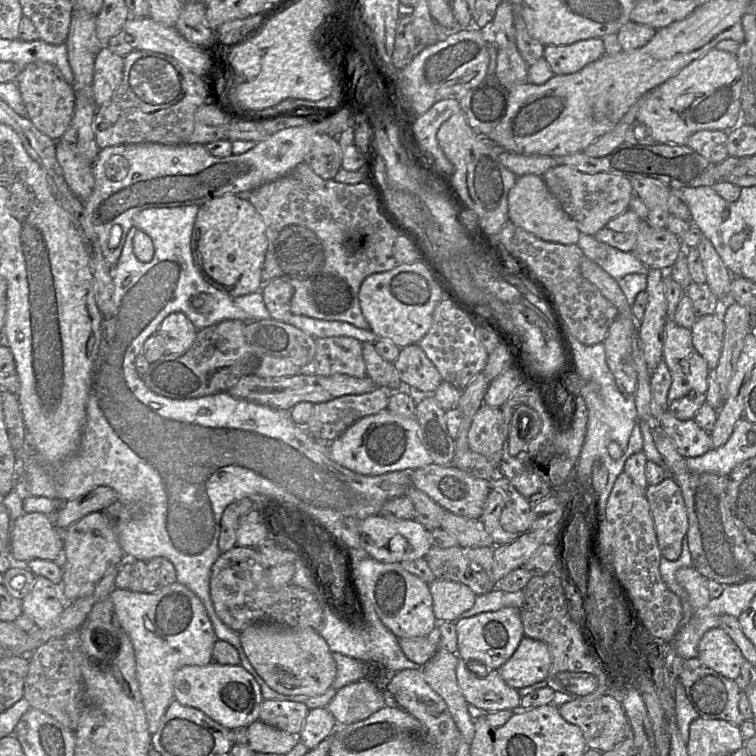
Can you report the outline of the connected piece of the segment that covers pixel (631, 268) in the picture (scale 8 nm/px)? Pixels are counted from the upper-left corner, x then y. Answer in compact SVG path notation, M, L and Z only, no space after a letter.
M580 232L577 246L588 259L601 266L609 275L620 279L628 274L647 275L649 267L635 257L631 252L623 252L609 244L599 242L594 235Z

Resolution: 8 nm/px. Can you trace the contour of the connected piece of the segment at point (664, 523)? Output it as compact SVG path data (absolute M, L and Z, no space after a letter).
M667 476L657 485L648 485L645 496L661 555L674 561L681 554L682 540L688 530L687 510L681 489L671 476Z

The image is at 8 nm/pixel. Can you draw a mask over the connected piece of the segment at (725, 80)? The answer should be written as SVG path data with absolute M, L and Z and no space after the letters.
M714 47L638 99L639 112L636 120L647 126L655 143L685 145L687 139L697 131L725 130L737 127L742 120L742 88L742 73L736 54L717 50Z

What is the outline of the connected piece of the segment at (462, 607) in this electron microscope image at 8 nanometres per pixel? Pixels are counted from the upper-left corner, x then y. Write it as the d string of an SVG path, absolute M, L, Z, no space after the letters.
M434 579L428 587L433 613L439 623L456 622L462 613L473 607L476 600L475 593L460 582Z

